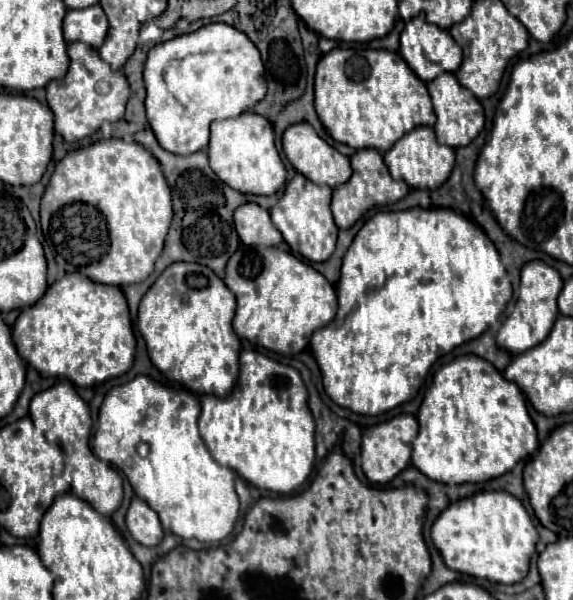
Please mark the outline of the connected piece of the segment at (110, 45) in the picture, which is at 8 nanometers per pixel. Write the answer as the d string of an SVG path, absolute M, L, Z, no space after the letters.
M138 30L130 32L108 32L104 44L100 46L100 56L112 64L112 68L122 68L138 44Z

